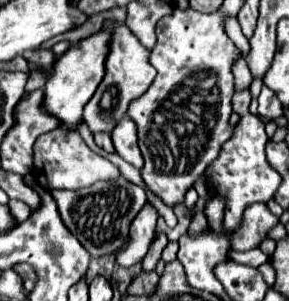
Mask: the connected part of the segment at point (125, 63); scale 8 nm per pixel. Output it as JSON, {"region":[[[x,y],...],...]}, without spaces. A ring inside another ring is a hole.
{"region":[[[106,21],[102,25],[102,31],[110,31],[110,43],[108,43],[108,57],[106,57],[106,75],[102,79],[102,83],[96,89],[96,95],[90,99],[90,103],[84,107],[84,121],[90,127],[92,133],[98,131],[112,131],[114,125],[118,123],[118,119],[122,119],[122,115],[128,109],[128,103],[136,97],[140,97],[150,83],[156,77],[154,67],[148,63],[150,51],[142,47],[142,43],[138,41],[138,37],[126,27],[126,23],[120,21]]]}

